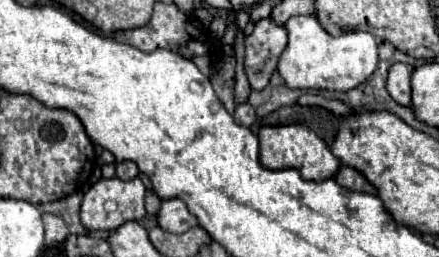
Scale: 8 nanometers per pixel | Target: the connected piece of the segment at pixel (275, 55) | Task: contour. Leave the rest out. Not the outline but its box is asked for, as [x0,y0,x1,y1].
[245,17,287,89]

